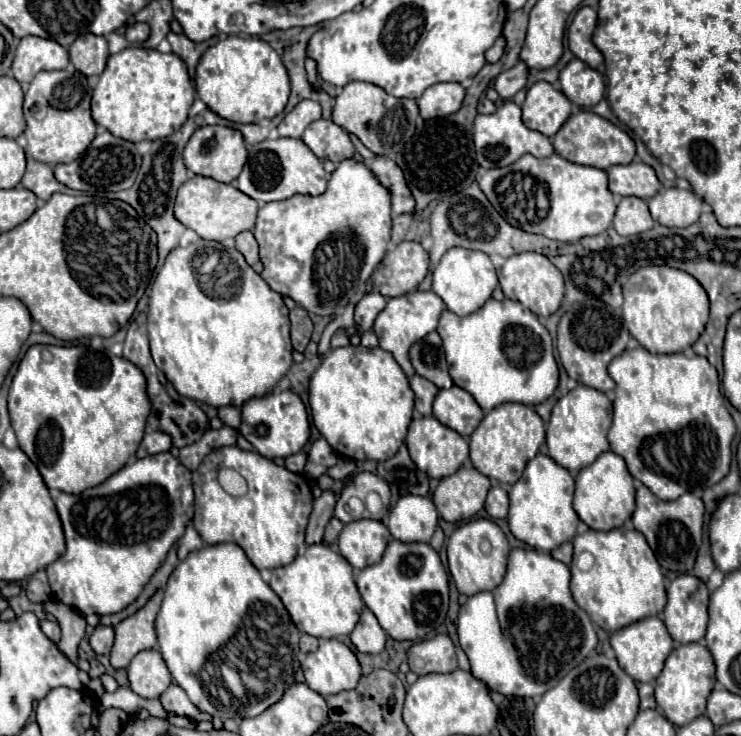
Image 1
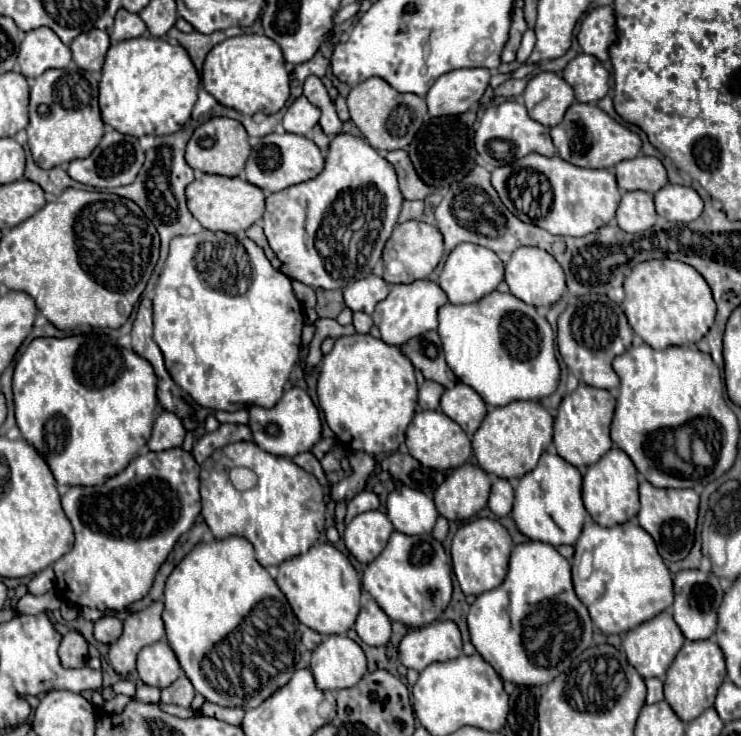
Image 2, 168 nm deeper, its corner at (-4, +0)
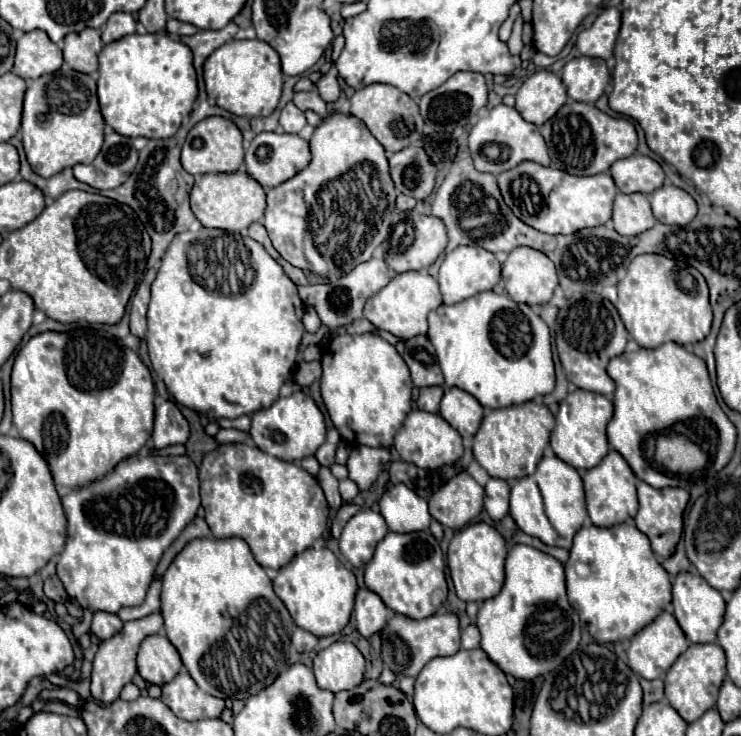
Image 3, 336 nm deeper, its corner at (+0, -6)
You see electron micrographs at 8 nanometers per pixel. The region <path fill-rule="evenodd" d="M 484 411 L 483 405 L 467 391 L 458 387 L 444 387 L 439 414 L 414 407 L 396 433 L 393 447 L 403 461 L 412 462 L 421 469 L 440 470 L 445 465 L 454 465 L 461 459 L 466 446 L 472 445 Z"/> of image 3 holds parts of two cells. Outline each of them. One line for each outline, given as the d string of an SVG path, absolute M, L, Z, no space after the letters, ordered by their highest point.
M444 387L439 415L463 437L464 445L470 446L482 423L485 409L470 393L458 387Z
M414 407L396 433L393 447L407 463L412 462L421 469L440 470L445 465L456 464L461 459L466 445L460 433L457 433L456 429L439 414L420 411Z

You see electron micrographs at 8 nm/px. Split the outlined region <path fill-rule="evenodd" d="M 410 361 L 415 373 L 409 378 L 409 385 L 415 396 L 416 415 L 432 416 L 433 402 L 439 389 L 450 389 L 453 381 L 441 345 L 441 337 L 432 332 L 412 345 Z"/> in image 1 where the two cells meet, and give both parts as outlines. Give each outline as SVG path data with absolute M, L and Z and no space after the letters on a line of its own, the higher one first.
M432 332L412 345L410 361L415 373L421 375L439 389L450 389L453 381L449 375L448 364L441 345L441 337Z
M414 374L409 378L409 385L415 396L416 415L423 417L432 416L433 402L439 388L418 374Z

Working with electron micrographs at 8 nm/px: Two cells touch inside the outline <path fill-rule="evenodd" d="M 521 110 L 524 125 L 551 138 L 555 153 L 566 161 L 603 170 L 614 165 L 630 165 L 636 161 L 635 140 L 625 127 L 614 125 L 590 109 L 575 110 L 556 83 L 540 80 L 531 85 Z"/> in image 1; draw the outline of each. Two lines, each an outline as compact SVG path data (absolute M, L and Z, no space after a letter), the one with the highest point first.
M540 80L528 89L521 110L522 122L528 129L553 138L575 108L556 83L550 84Z
M576 109L564 126L551 138L555 153L566 161L608 170L614 165L630 165L636 161L634 137L625 127L614 125L590 109Z

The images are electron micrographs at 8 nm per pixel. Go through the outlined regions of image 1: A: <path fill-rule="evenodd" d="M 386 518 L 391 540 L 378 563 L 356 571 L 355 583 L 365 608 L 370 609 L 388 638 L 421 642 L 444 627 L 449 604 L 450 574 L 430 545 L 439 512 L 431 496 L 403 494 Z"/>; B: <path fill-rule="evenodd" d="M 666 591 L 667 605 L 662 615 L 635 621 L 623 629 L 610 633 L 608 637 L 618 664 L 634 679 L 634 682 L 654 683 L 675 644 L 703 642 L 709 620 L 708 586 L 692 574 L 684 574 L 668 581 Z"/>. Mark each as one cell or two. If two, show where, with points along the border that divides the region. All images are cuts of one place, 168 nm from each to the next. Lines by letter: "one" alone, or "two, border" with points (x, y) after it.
A: two, border (391, 538), (396, 538), (403, 542), (427, 542), (429, 544)
B: two, border (661, 615), (663, 625), (675, 643)

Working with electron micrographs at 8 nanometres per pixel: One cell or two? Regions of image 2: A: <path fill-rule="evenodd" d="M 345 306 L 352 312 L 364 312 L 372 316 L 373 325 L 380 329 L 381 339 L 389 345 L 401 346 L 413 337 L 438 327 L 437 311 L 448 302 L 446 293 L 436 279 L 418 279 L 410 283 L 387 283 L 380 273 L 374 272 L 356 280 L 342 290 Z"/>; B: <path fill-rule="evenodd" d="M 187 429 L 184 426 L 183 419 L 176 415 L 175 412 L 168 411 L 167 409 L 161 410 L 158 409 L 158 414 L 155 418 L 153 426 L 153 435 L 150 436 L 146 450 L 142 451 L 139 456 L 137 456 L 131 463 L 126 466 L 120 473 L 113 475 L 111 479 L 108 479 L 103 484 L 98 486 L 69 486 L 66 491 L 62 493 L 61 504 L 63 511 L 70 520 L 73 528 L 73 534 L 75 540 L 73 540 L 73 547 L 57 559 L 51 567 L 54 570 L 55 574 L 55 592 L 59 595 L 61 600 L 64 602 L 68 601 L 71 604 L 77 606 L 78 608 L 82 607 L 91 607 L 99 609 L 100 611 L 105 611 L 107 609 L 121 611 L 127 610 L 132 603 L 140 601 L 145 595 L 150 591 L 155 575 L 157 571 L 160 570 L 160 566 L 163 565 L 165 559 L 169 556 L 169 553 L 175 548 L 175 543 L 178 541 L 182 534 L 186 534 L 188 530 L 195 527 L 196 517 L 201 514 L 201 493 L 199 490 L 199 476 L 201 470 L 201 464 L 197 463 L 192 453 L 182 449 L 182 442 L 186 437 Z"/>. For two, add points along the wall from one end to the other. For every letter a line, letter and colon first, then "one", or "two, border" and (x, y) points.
A: two, border (391, 284), (387, 294), (374, 307), (371, 314)
B: two, border (181, 446), (157, 451), (146, 450)

